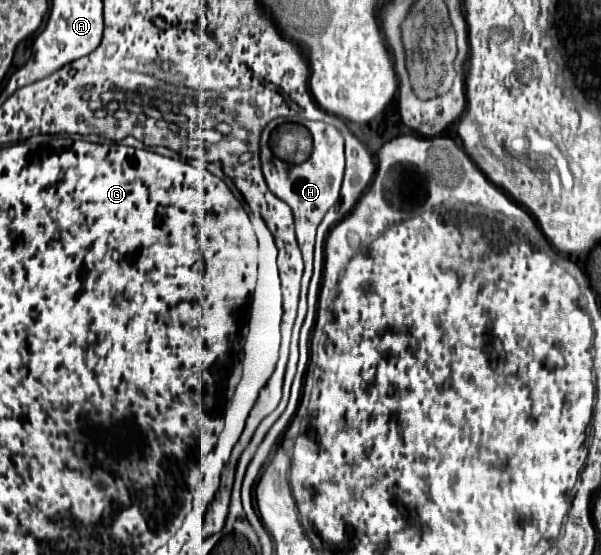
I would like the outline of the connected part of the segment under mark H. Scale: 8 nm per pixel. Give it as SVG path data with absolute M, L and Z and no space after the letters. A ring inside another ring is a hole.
M300 120L300 124L308 126L310 134L314 136L312 158L308 158L304 166L292 166L292 164L280 162L270 152L262 152L262 172L264 172L268 188L292 208L292 214L296 220L296 238L304 256L304 264L306 268L310 268L310 264L314 262L316 228L322 222L328 208L334 206L340 198L340 184L344 176L344 140L342 140L342 134L326 122Z

